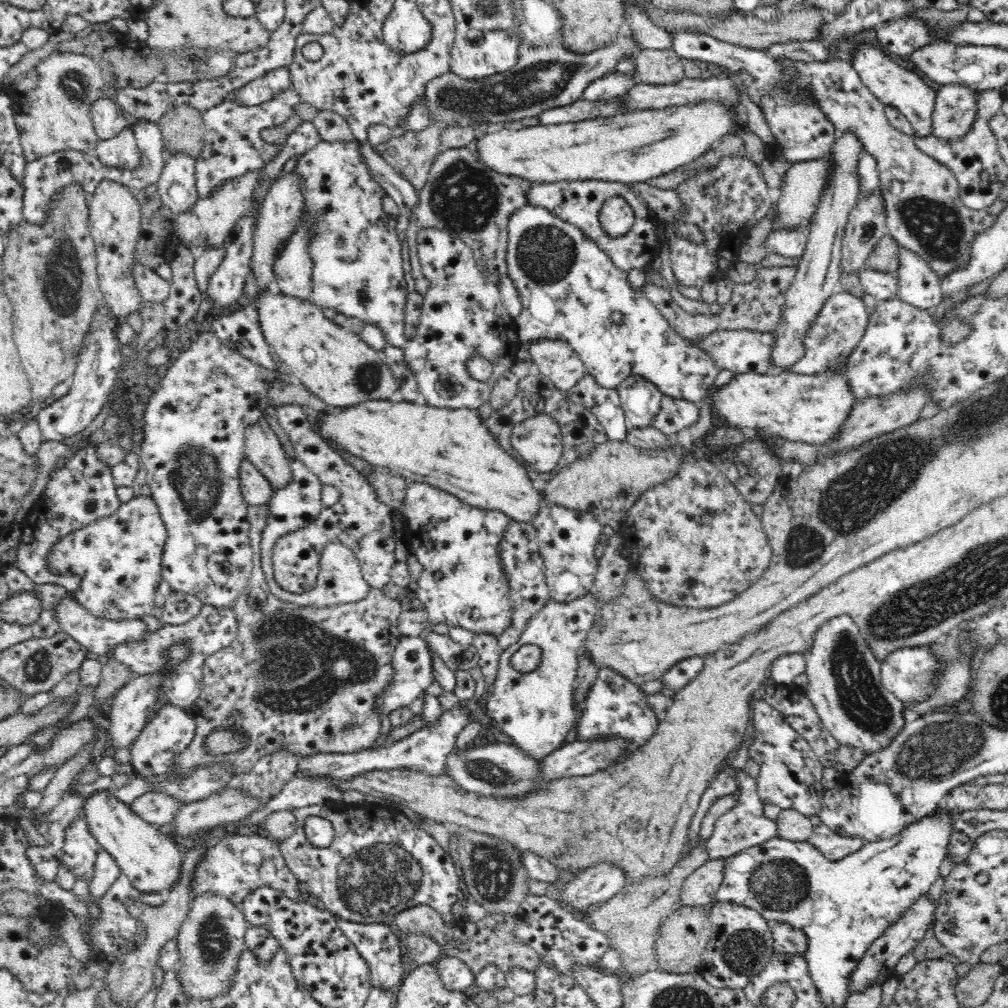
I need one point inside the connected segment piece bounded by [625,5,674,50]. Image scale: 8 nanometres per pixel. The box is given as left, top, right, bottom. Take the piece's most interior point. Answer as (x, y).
(647, 34)

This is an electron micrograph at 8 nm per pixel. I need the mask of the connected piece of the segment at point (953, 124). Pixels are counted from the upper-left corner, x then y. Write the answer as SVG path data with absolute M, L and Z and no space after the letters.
M964 84L941 85L933 112L933 131L937 141L950 141L971 131L978 114L978 93Z

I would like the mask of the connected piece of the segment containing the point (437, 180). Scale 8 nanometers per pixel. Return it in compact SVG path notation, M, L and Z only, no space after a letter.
M476 139L462 148L442 149L431 164L426 184L418 192L418 204L410 214L410 222L405 230L406 241L415 289L422 296L428 290L428 280L420 271L417 256L417 235L422 228L439 228L464 241L471 249L478 269L488 281L498 284L500 276L507 274L508 223L513 212L526 205L530 181L500 174L486 166L479 159L478 141Z

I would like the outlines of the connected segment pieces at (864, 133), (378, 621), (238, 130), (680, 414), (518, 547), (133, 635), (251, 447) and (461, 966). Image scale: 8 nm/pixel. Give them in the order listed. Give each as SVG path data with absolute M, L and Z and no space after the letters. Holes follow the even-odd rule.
M778 59L785 68L795 68L797 70L799 79L797 83L793 86L795 90L809 90L811 96L817 100L819 107L822 109L822 112L825 112L825 115L828 117L828 120L835 126L835 130L838 134L842 133L852 133L860 143L862 143L862 148L865 153L872 155L876 159L876 166L878 167L878 176L879 176L879 190L880 197L882 197L882 203L884 203L884 210L886 211L886 226L888 227L888 235L896 240L900 245L906 247L908 251L916 253L918 257L926 260L930 267L938 277L942 278L951 274L952 271L962 270L961 267L966 265L966 262L970 259L970 250L971 245L973 244L973 239L978 235L978 232L990 228L990 225L994 224L996 216L990 215L986 212L986 209L982 210L972 210L968 208L960 198L958 192L958 181L954 176L954 173L943 164L940 164L934 158L922 153L922 151L916 148L914 145L913 137L910 135L904 134L896 130L888 121L888 117L885 115L885 104L880 102L871 92L870 89L862 82L860 75L854 70L853 65L850 65L844 60L831 60L831 61L817 61L814 63L804 63L800 61L792 61L790 59Z
M268 504L249 506L252 526L249 537L254 549L254 566L245 591L232 608L238 621L237 636L230 646L208 656L202 666L199 697L188 714L194 718L198 730L188 750L176 760L179 774L226 760L236 767L235 772L240 776L252 769L260 758L280 752L283 748L298 758L319 753L356 753L372 748L382 735L382 721L374 711L374 704L394 674L392 656L402 635L397 625L402 612L400 602L387 597L381 589L371 589L364 601L322 608L300 606L274 596L260 568L261 534L268 524L269 514ZM234 710L239 710L244 716L229 718ZM220 730L237 730L241 738L244 734L247 746L240 751L212 755L206 749L206 740L210 734Z
M293 87L279 92L272 100L258 106L242 106L234 101L222 101L222 104L209 108L203 114L205 143L200 156L195 160L196 186L200 199L213 195L225 182L238 179L252 171L261 170L271 163L281 151L283 144L269 144L260 137L264 128L281 126L294 113L300 95Z
M663 396L660 410L653 418L653 426L673 438L680 431L697 423L700 418L698 404L684 399Z
M511 522L505 529L500 544L498 544L498 557L500 557L500 567L504 571L506 585L508 585L506 588L508 605L512 606L508 626L496 636L498 654L501 655L511 644L518 646L519 638L522 636L528 621L533 619L534 615L538 615L551 601L551 598L545 579L545 564L539 551L539 540L533 525Z
M71 596L63 598L63 601L55 608L55 619L60 623L61 630L67 632L74 640L86 647L94 658L99 656L110 658L113 656L113 650L116 646L133 643L134 641L143 641L149 631L142 619L113 621L96 618L90 615Z
M264 418L250 425L246 431L245 453L274 489L284 488L292 482L293 474L287 453Z
M441 956L433 964L440 981L448 991L465 994L475 982L474 973L458 958Z

